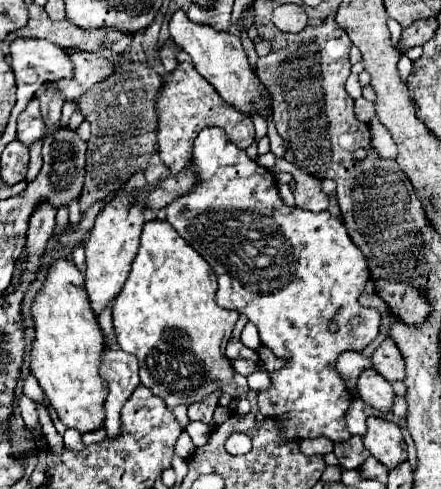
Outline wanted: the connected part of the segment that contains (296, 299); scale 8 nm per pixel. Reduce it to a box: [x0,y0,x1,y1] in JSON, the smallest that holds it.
[165,128,381,442]

